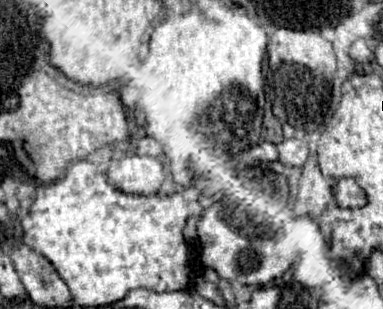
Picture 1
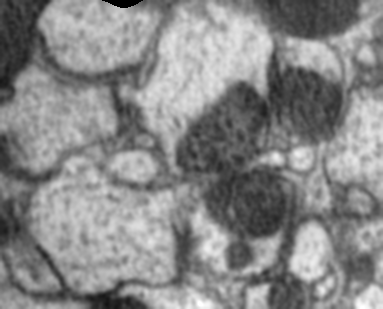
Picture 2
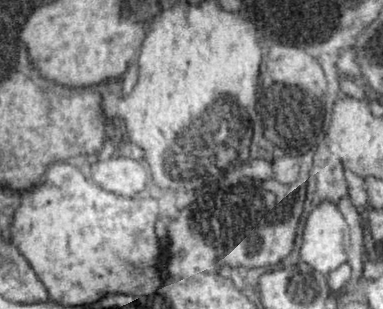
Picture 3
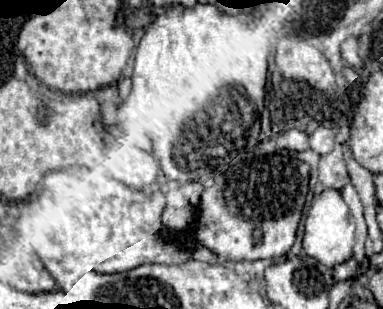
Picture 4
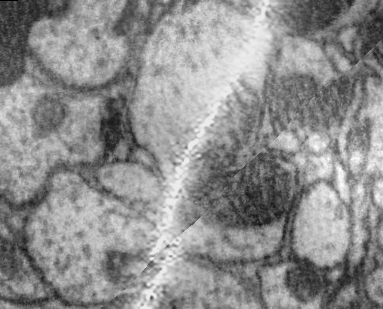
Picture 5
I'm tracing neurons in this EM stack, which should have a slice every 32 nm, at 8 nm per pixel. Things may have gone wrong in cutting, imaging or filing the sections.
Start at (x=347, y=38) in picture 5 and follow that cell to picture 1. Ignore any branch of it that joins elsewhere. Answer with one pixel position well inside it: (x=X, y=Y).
(x=361, y=53)

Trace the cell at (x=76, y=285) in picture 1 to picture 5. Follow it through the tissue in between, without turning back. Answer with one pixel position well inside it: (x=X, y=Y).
(x=70, y=238)

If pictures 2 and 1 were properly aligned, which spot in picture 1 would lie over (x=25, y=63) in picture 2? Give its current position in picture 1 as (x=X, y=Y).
(x=32, y=69)

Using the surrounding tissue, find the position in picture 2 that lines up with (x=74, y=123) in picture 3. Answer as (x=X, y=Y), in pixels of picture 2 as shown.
(x=89, y=112)

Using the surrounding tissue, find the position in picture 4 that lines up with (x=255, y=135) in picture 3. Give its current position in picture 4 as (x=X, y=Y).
(x=263, y=129)

